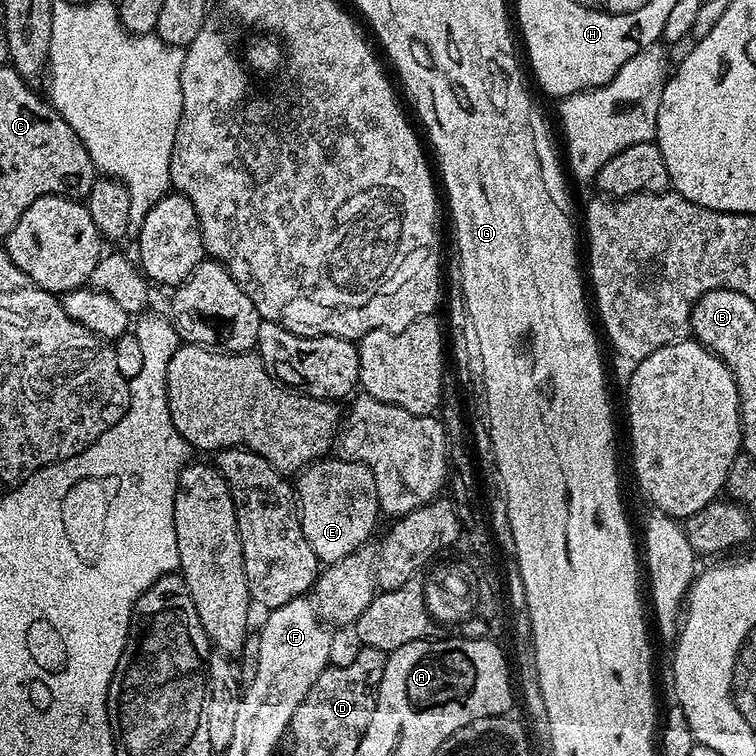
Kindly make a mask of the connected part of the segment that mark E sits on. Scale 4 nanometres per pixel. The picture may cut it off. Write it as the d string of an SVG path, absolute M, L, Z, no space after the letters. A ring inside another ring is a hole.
M321 458L309 464L294 480L300 529L306 542L310 542L310 550L314 550L317 561L324 566L365 547L369 543L368 535L376 528L376 516L381 515L374 474L355 460L332 459Z

